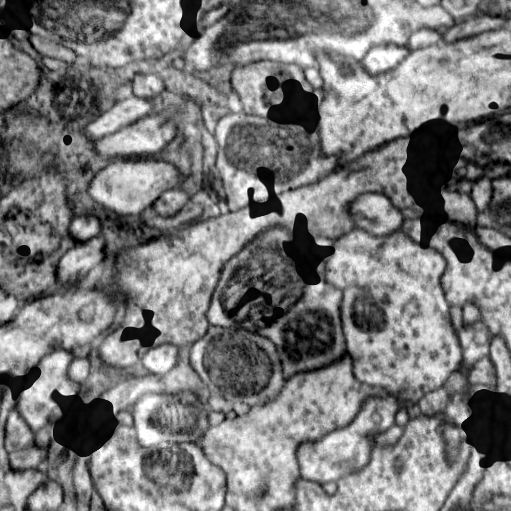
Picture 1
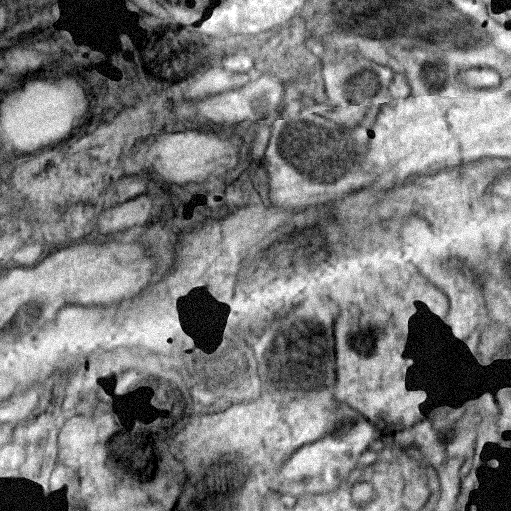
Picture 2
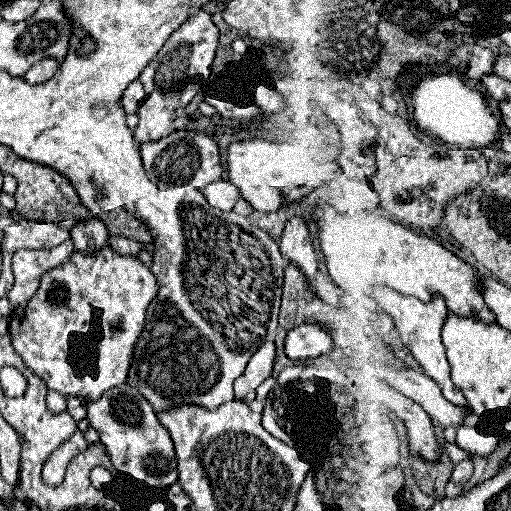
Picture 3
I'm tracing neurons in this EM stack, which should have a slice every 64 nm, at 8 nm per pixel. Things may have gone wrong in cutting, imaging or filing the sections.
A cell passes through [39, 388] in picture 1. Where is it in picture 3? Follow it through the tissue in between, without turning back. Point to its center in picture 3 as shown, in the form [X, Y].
[421, 324]

